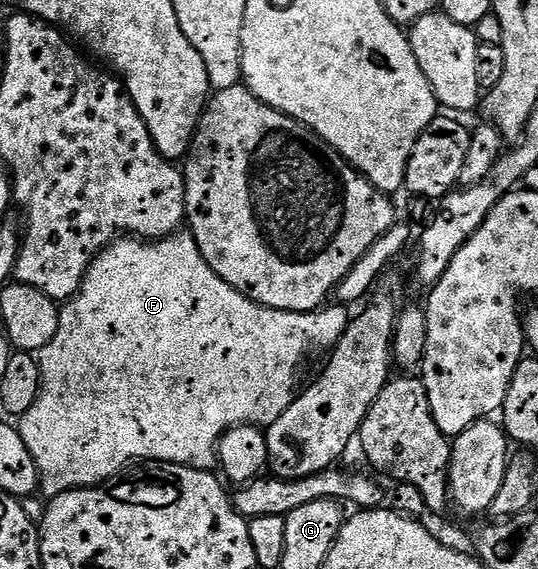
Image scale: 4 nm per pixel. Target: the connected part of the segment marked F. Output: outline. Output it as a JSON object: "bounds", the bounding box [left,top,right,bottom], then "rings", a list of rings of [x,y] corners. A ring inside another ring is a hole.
{"bounds":[16,231,352,499],"rings":[[[179,231],[157,239],[119,239],[112,242],[100,250],[88,267],[77,295],[59,308],[56,335],[52,335],[52,343],[45,345],[36,354],[38,370],[42,376],[42,390],[38,392],[36,403],[32,403],[32,407],[28,407],[28,411],[16,421],[18,434],[24,439],[24,447],[28,447],[28,455],[32,455],[38,468],[41,496],[53,499],[73,489],[101,485],[117,477],[135,461],[171,462],[174,465],[190,465],[194,469],[213,470],[218,459],[218,441],[227,429],[235,425],[268,427],[280,419],[284,411],[288,411],[299,388],[298,368],[305,363],[306,356],[313,349],[326,351],[338,344],[352,320],[351,314],[346,313],[349,313],[347,306],[341,303],[330,303],[311,313],[288,312],[257,305],[224,283],[224,279],[220,279],[220,275],[208,267],[204,255],[200,255],[196,239],[189,231]]]}

